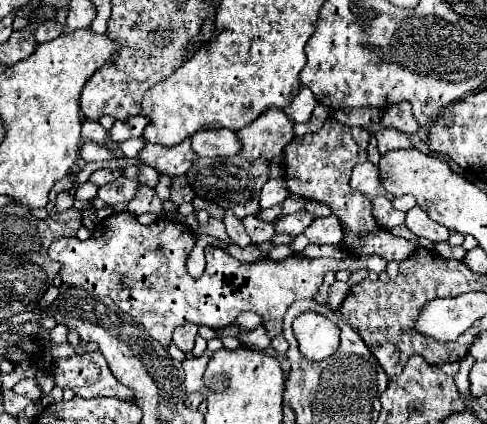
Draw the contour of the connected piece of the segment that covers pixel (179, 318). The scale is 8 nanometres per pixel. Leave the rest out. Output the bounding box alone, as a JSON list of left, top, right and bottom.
[49,212,387,348]

